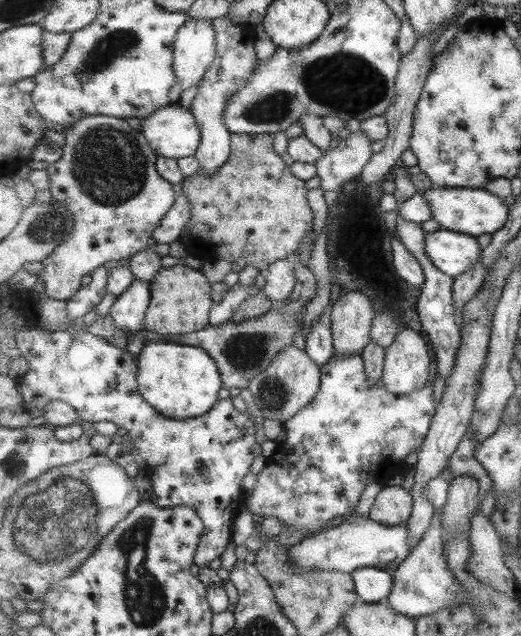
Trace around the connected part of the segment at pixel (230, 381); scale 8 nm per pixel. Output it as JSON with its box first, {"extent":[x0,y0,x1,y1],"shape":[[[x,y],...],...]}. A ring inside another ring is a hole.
{"extent":[143,302,303,389],"shape":[[[291,302],[290,304],[278,305],[278,309],[272,309],[262,318],[250,319],[242,323],[228,321],[223,325],[210,325],[203,331],[165,337],[158,333],[143,331],[143,344],[150,342],[176,343],[181,345],[192,345],[205,349],[217,362],[221,370],[223,384],[227,389],[238,387],[246,389],[259,374],[270,368],[272,361],[278,352],[293,345],[294,337],[297,335],[299,318],[303,309],[302,302]]]}

